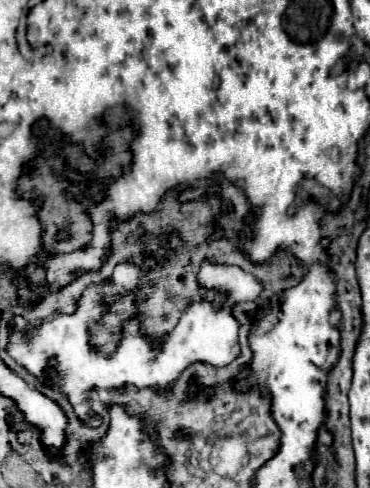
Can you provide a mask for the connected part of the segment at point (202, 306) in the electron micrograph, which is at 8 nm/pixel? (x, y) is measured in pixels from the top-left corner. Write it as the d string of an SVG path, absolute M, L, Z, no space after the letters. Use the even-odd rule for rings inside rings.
M122 264L116 266L110 284L104 286L90 286L80 302L78 308L72 316L66 314L54 314L50 320L42 322L36 330L36 334L32 338L24 338L24 326L26 320L24 318L16 318L16 330L10 332L10 344L8 344L8 354L22 364L28 372L32 372L34 376L42 376L46 372L46 362L50 356L58 358L58 376L54 380L54 388L62 390L64 394L68 394L68 400L74 406L74 412L78 414L78 418L86 420L90 426L98 426L100 418L94 416L90 412L90 406L86 402L88 392L96 386L96 388L114 388L114 386L124 386L128 382L132 382L138 388L144 386L156 386L156 388L166 388L172 386L172 382L180 376L180 372L190 366L196 360L204 360L210 362L214 366L224 366L230 364L238 354L238 322L232 318L230 306L234 302L248 302L258 298L262 286L244 270L236 268L236 266L218 266L218 264L202 264L202 270L198 273L198 282L204 284L206 288L216 288L216 290L224 290L228 292L228 300L222 306L222 310L212 310L212 306L208 302L194 302L188 308L186 314L182 314L178 326L174 328L174 332L170 336L166 336L164 346L154 352L152 344L148 338L142 338L138 334L138 322L130 320L124 326L124 338L120 340L118 350L114 352L112 358L104 358L100 352L90 350L88 346L88 326L92 322L96 322L102 314L100 308L100 300L108 298L114 300L116 296L130 292L136 288L138 280L142 278L142 268L138 266L130 266L130 264Z

